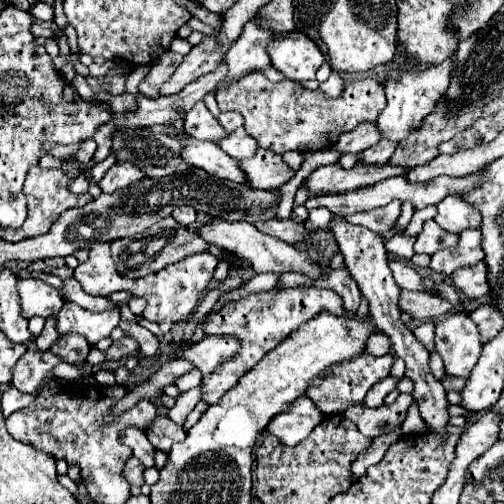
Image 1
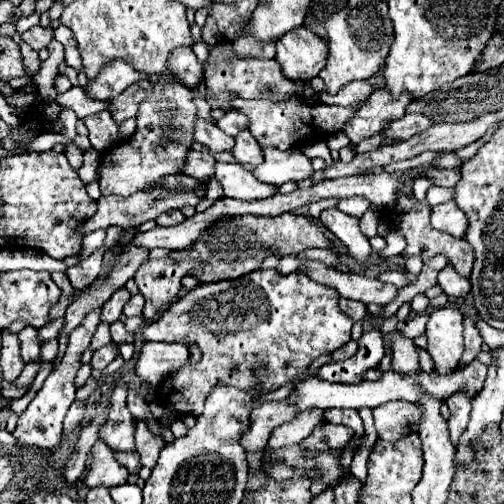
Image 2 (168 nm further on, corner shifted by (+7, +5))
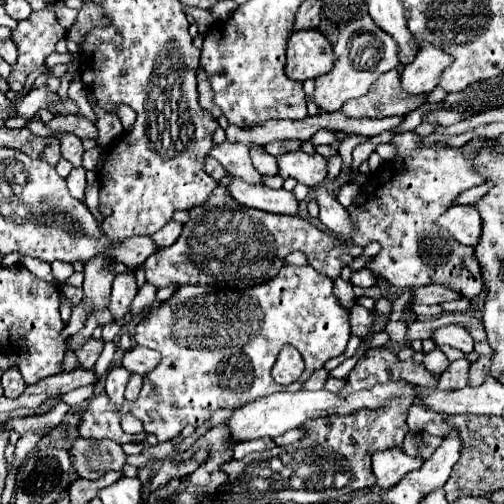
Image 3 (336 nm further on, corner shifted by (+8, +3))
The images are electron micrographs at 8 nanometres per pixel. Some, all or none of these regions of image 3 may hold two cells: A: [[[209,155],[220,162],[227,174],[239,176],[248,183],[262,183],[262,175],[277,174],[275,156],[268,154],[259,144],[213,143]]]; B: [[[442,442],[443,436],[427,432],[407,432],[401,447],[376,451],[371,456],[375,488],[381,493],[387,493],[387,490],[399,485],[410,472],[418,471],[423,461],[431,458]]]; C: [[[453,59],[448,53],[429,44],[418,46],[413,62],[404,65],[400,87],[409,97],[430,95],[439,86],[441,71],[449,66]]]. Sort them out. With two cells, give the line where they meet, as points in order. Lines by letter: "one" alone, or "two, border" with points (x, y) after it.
A: two, border (249, 145), (248, 152), (251, 164), (261, 175)
B: two, border (400, 447), (409, 455), (419, 456), (423, 460)
C: one

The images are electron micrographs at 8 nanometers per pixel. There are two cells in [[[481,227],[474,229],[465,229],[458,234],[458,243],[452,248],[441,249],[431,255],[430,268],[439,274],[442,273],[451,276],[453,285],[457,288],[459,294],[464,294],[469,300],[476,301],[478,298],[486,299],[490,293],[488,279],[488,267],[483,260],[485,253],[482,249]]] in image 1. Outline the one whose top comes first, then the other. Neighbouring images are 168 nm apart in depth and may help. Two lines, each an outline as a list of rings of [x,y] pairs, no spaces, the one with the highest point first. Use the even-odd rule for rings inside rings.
[[[481,227],[465,229],[458,234],[458,243],[452,248],[441,249],[431,255],[430,268],[439,274],[451,276],[456,269],[472,267],[484,259]]]
[[[484,260],[479,261],[472,267],[456,269],[451,278],[459,294],[464,294],[469,300],[476,301],[478,298],[483,300],[488,298],[490,285],[488,267]]]

